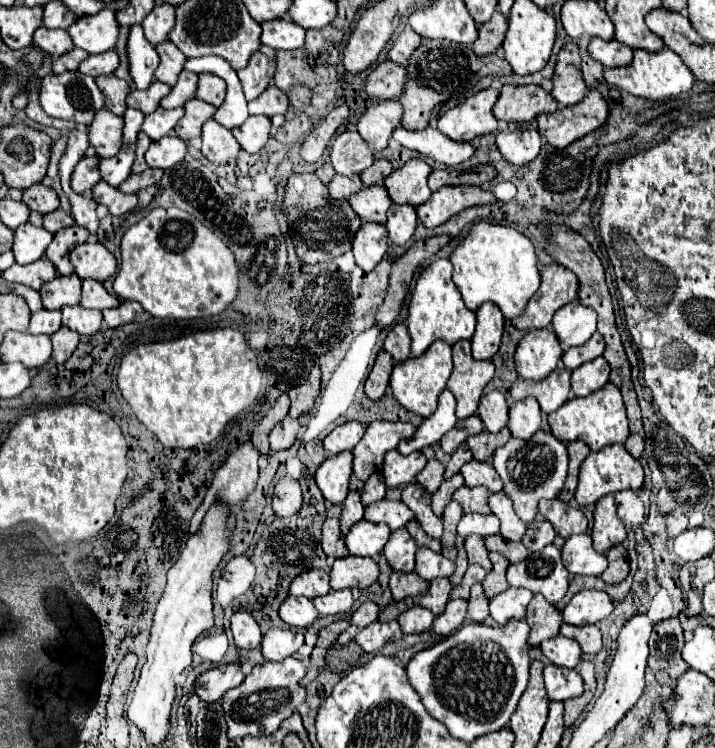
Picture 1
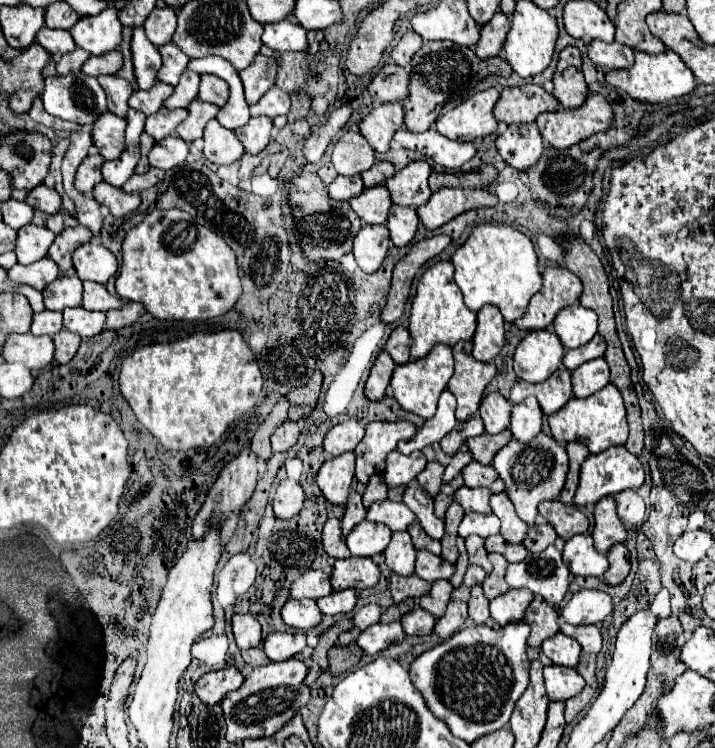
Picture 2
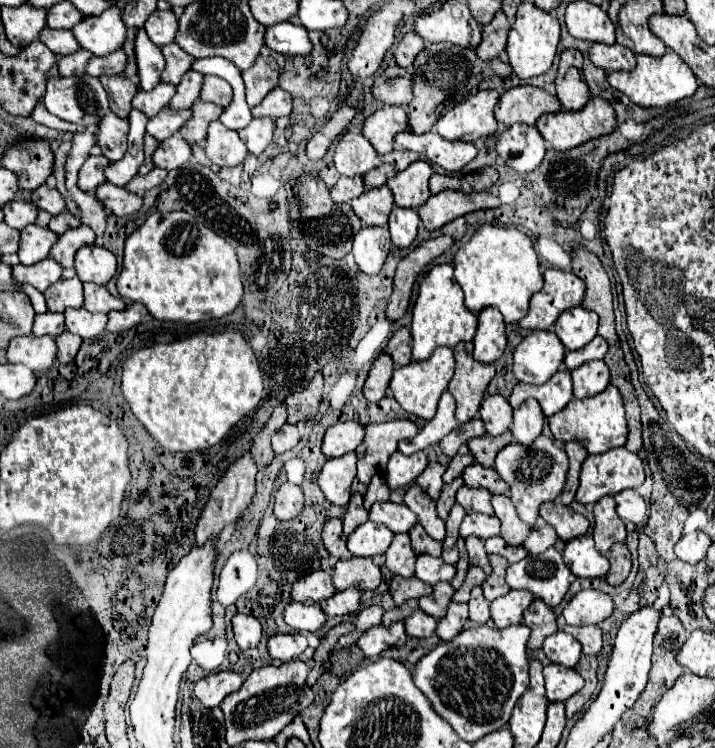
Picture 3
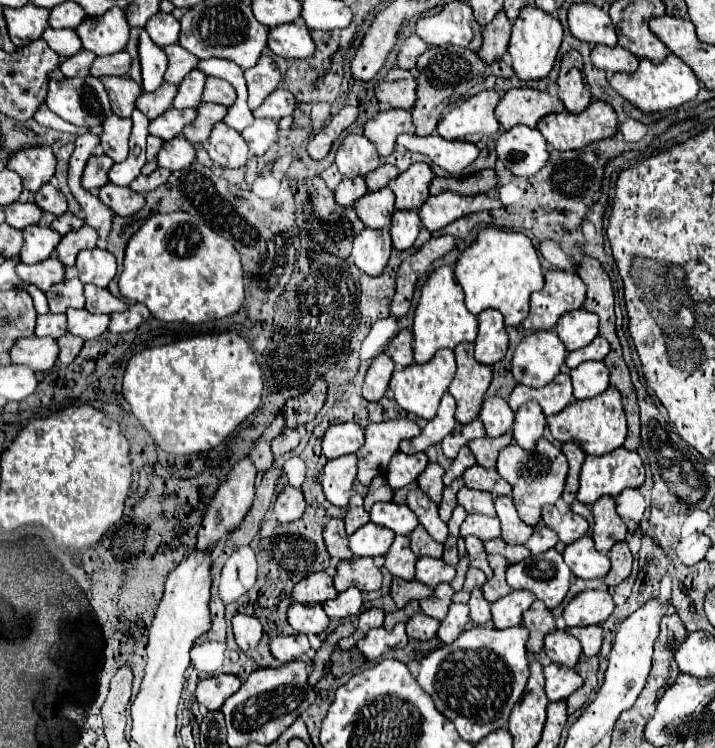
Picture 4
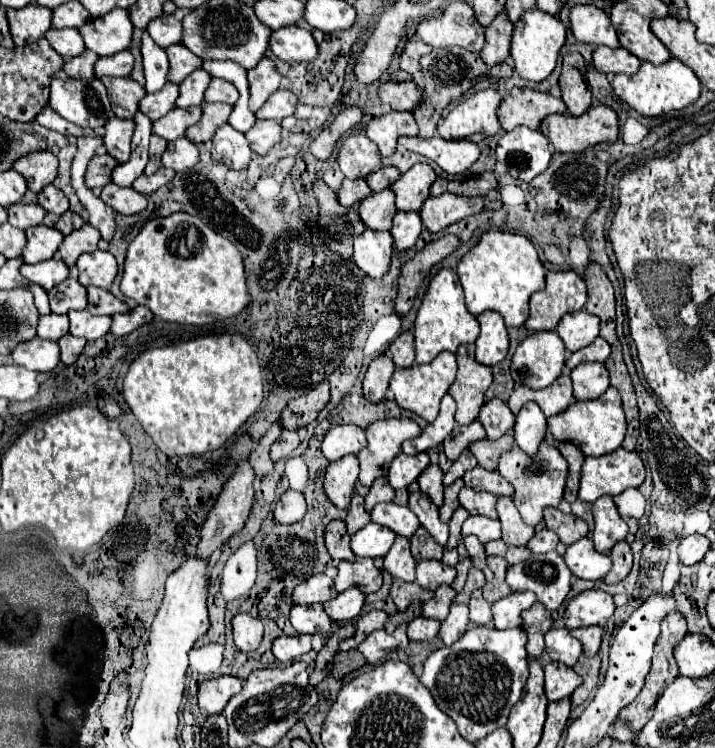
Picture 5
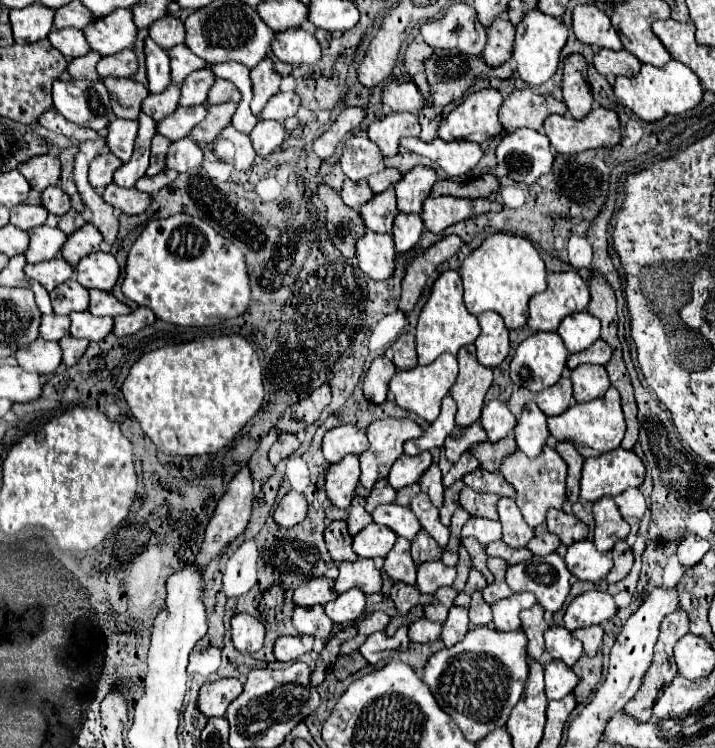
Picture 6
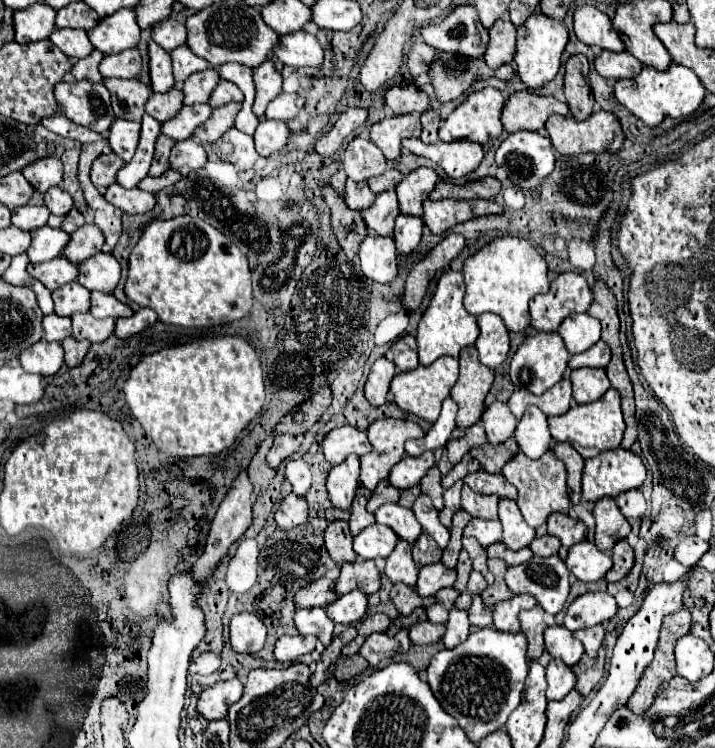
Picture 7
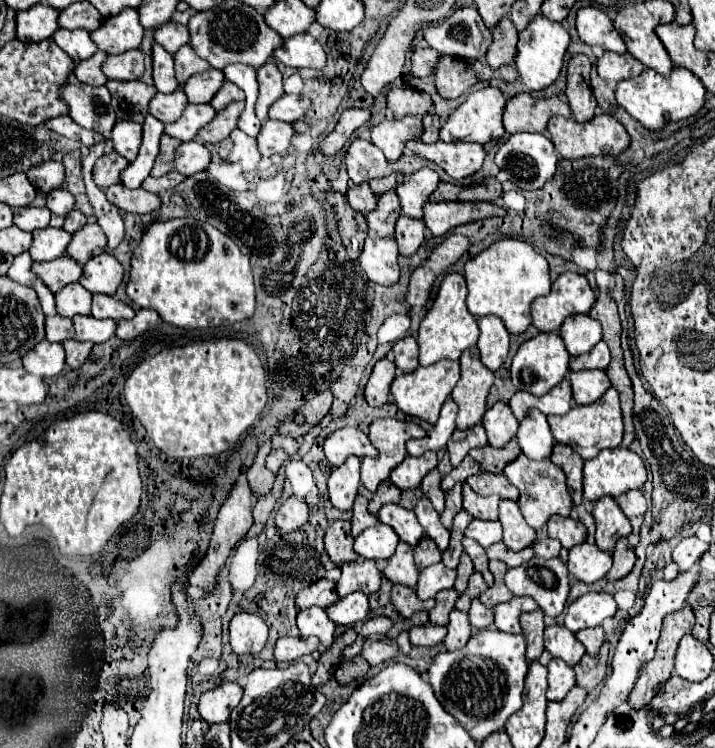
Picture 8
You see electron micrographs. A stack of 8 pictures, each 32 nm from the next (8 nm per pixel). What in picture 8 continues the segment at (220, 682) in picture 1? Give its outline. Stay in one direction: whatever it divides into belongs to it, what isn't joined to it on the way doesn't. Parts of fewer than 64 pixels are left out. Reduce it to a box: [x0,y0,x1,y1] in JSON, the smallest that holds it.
[198,682,242,724]

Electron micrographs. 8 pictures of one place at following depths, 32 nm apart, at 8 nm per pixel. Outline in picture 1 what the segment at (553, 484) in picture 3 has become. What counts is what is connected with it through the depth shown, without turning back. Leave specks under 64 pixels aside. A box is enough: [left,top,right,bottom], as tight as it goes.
[492,432,568,524]

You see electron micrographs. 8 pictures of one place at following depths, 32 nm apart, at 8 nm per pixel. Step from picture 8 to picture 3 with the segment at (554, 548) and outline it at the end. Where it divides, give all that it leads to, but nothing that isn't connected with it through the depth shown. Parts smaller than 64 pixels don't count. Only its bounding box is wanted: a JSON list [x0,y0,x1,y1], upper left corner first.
[524,524,558,554]

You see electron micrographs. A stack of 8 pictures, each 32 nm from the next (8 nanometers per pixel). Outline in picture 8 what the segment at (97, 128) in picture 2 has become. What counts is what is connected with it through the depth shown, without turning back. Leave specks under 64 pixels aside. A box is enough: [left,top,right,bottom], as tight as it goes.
[112,120,142,162]

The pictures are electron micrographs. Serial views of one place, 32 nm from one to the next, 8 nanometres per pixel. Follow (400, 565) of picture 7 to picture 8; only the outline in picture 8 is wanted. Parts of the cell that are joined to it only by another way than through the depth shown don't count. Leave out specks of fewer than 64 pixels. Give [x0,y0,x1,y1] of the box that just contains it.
[384,542,418,588]

